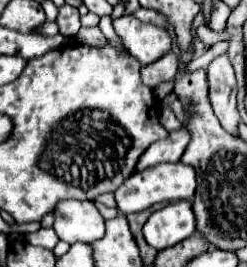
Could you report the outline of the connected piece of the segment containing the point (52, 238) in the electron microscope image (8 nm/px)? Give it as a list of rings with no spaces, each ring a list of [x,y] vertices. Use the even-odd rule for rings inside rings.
[[[41,228],[41,230],[33,232],[33,234],[27,234],[25,238],[33,246],[43,246],[43,248],[49,248],[49,250],[53,250],[55,244],[59,242],[59,238],[57,238],[57,234],[55,234],[53,228]]]

